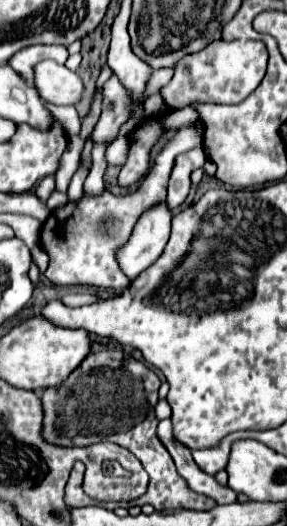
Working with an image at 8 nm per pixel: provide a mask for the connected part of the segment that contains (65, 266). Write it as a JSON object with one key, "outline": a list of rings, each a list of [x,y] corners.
{"outline":[[[185,125],[157,155],[149,175],[143,179],[137,191],[125,197],[105,191],[99,197],[81,197],[77,203],[67,203],[65,207],[53,211],[41,229],[41,245],[51,257],[45,277],[53,285],[95,285],[117,291],[127,289],[131,279],[117,267],[115,251],[127,242],[140,216],[153,205],[166,200],[167,181],[175,157],[197,145],[201,145],[201,139],[195,125]]]}

